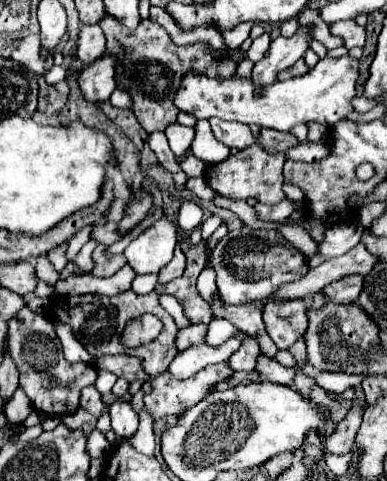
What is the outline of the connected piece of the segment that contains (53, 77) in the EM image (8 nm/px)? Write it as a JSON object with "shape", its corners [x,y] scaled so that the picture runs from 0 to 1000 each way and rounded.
{"shape":[[[134,137],[134,141],[114,154],[114,162],[119,162],[124,175],[150,175],[155,166],[171,162],[171,141],[165,141],[165,137]]]}

